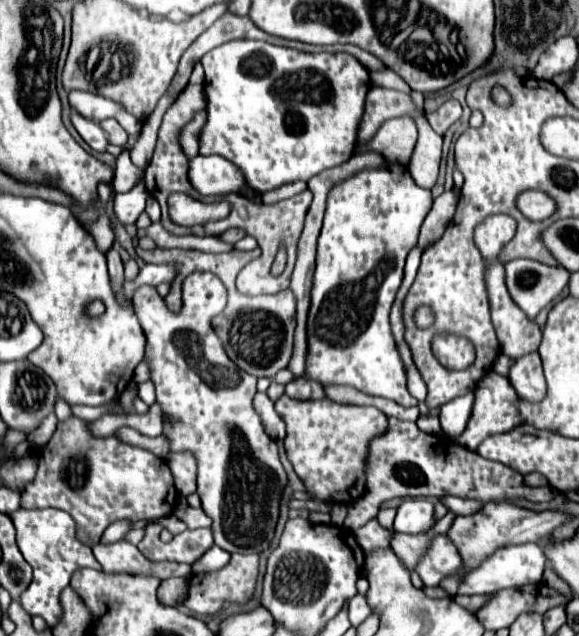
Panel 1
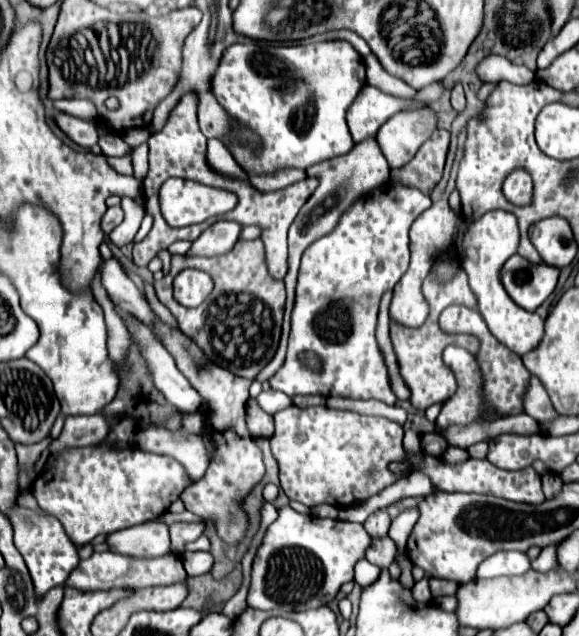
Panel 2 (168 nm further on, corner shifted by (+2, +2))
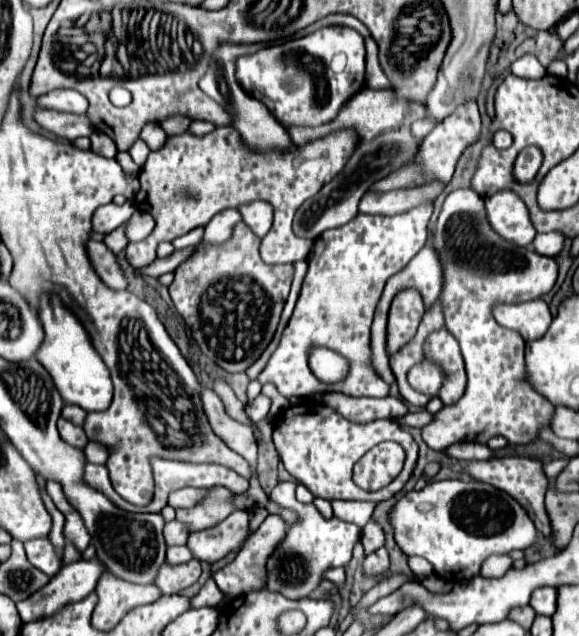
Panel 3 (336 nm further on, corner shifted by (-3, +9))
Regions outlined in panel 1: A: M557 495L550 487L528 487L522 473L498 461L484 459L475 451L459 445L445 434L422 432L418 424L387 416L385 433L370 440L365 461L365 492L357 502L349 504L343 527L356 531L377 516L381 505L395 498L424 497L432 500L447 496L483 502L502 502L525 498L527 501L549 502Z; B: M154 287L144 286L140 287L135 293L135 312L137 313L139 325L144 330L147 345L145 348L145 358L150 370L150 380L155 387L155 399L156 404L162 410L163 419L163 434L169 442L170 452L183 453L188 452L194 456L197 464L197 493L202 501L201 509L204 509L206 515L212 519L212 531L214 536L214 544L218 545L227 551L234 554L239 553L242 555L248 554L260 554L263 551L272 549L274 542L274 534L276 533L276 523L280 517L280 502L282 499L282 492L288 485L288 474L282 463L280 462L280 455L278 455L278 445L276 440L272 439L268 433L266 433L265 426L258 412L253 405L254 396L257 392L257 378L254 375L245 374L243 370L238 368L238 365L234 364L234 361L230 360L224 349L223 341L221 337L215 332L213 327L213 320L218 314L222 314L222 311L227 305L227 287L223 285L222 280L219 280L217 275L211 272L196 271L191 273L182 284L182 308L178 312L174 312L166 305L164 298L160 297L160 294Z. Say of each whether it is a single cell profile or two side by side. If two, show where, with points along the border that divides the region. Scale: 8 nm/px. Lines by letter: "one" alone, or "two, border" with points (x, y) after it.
A: one
B: one

